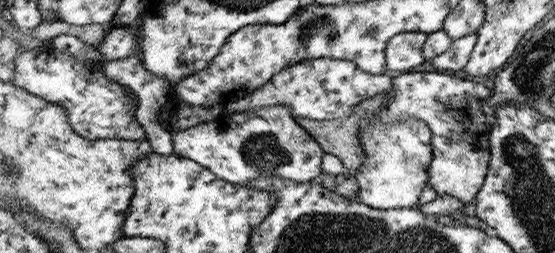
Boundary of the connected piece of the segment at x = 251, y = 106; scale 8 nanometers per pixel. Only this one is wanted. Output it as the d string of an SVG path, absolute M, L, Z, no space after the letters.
M314 58L285 67L272 76L255 92L239 99L225 102L223 115L242 114L242 111L255 111L259 107L287 105L292 118L306 118L314 121L346 119L353 113L356 104L388 91L393 79L385 74L372 75L361 70L353 61L342 58Z

